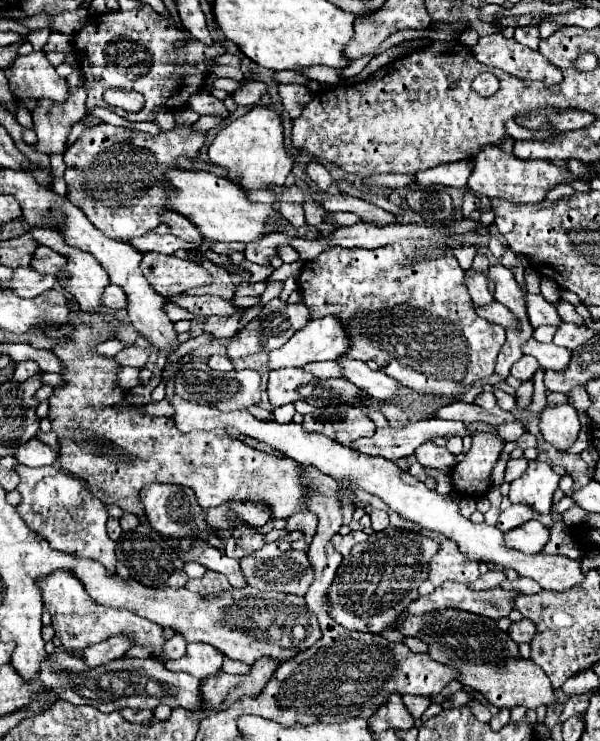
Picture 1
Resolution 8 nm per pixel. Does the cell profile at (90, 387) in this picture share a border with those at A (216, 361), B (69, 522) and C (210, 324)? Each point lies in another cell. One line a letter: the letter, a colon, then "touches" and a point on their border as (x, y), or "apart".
A: apart
B: touches (82, 482)
C: apart

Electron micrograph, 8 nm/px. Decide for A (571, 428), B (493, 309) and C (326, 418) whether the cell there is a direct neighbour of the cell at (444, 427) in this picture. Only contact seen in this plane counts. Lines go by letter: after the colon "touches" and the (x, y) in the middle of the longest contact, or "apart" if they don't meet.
A: apart
B: apart
C: touches (363, 437)

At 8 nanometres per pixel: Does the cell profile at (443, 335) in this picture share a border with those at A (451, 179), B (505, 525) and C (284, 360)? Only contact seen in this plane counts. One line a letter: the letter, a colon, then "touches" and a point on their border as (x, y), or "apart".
A: apart
B: apart
C: touches (341, 323)

